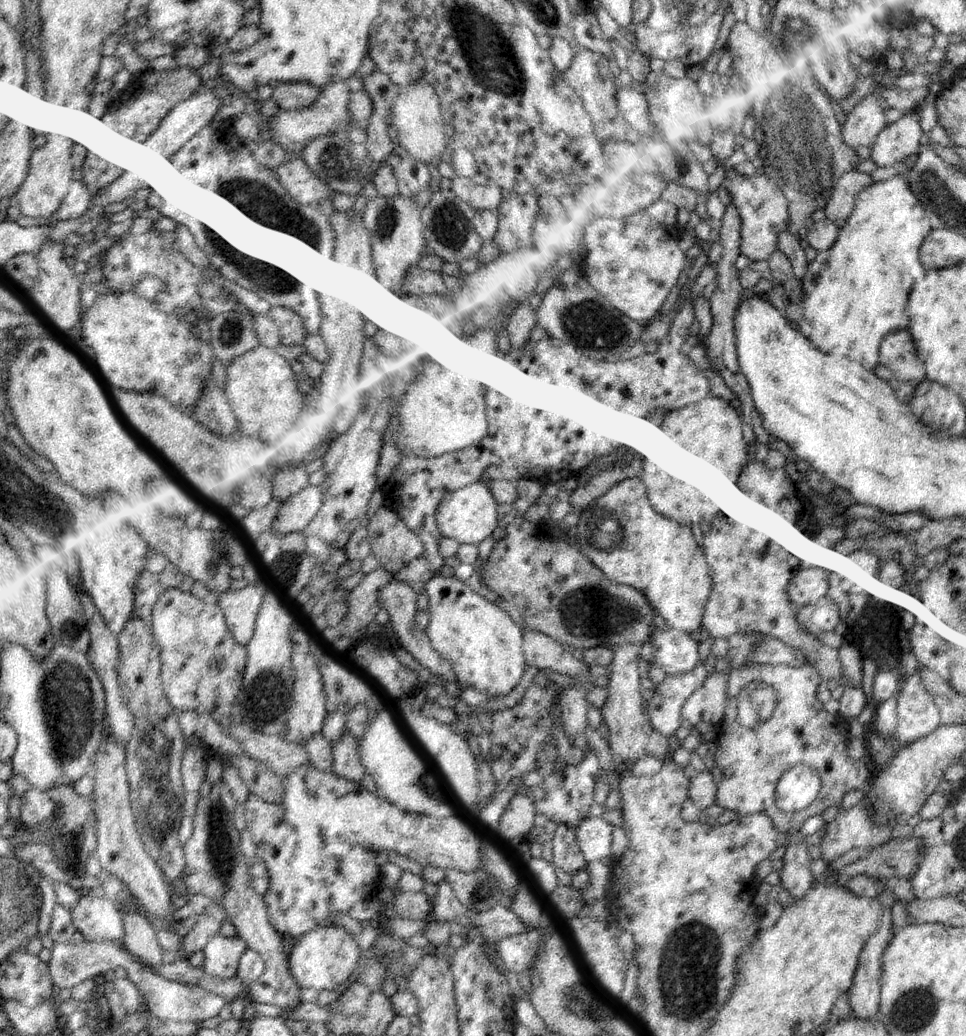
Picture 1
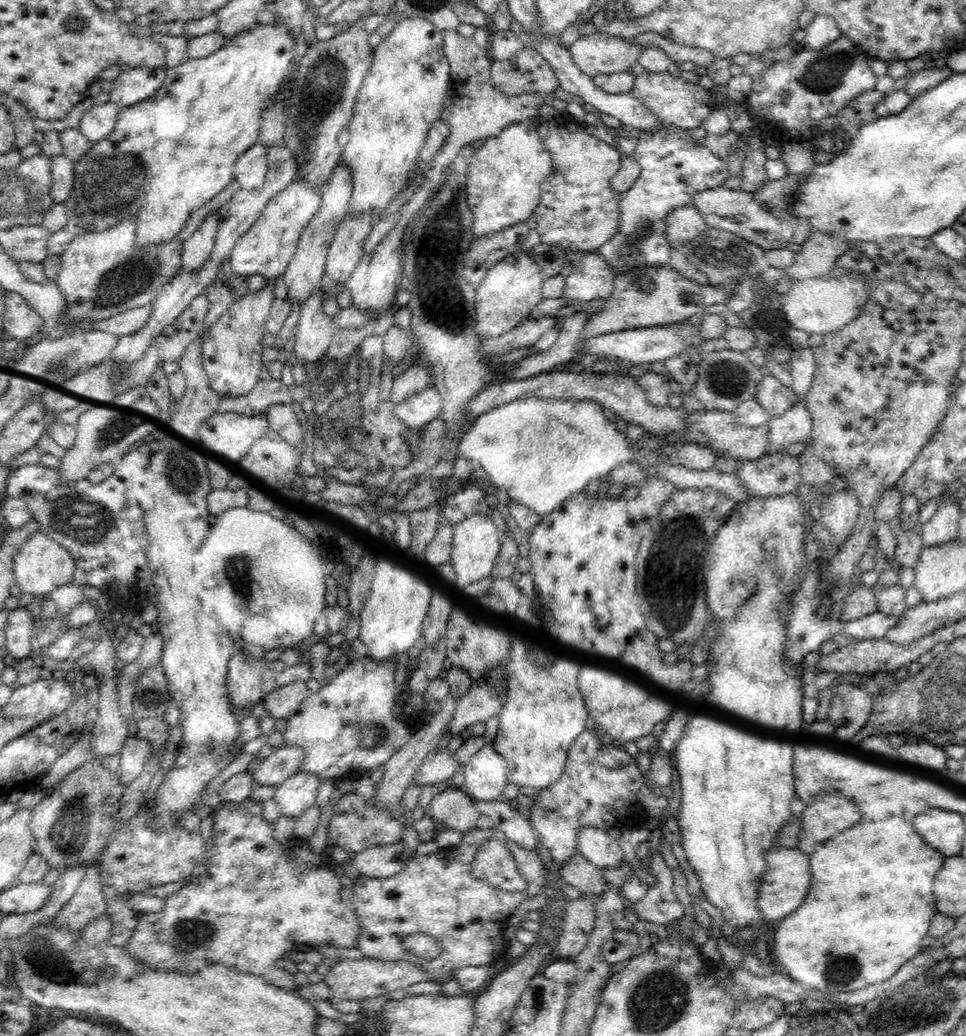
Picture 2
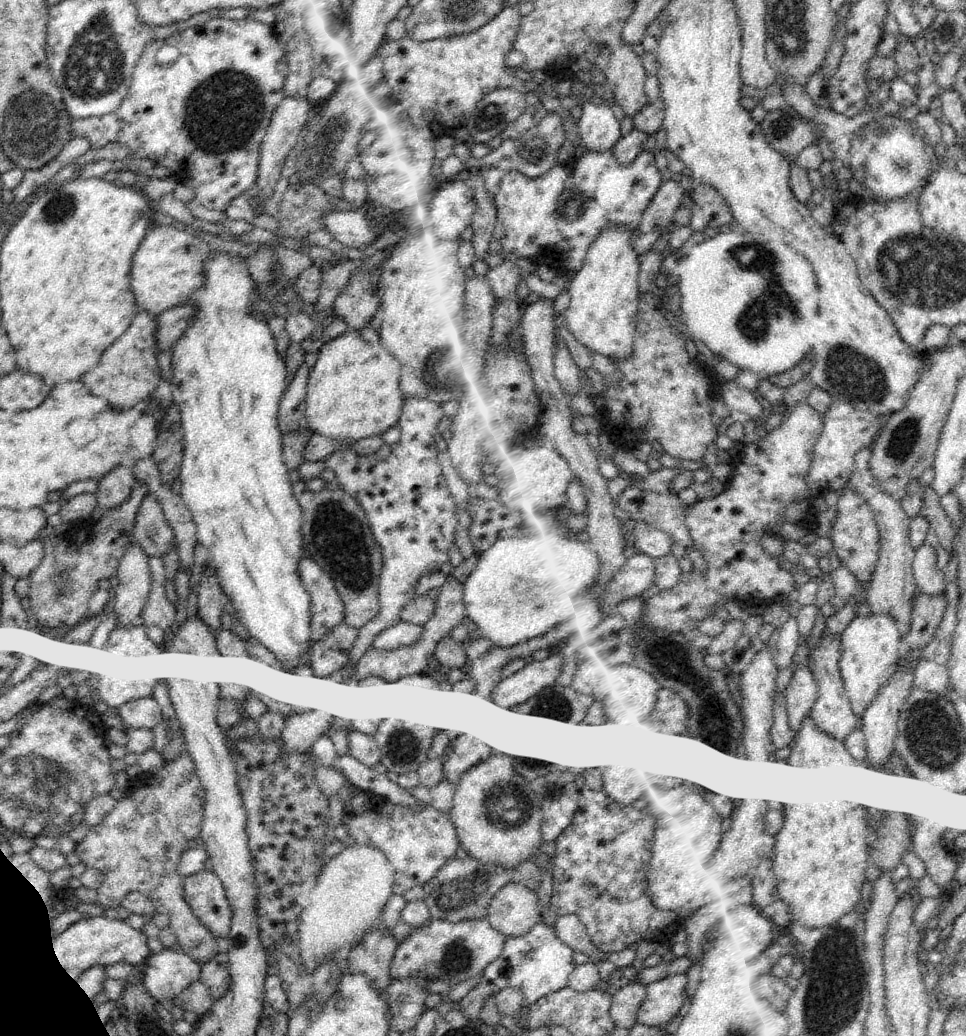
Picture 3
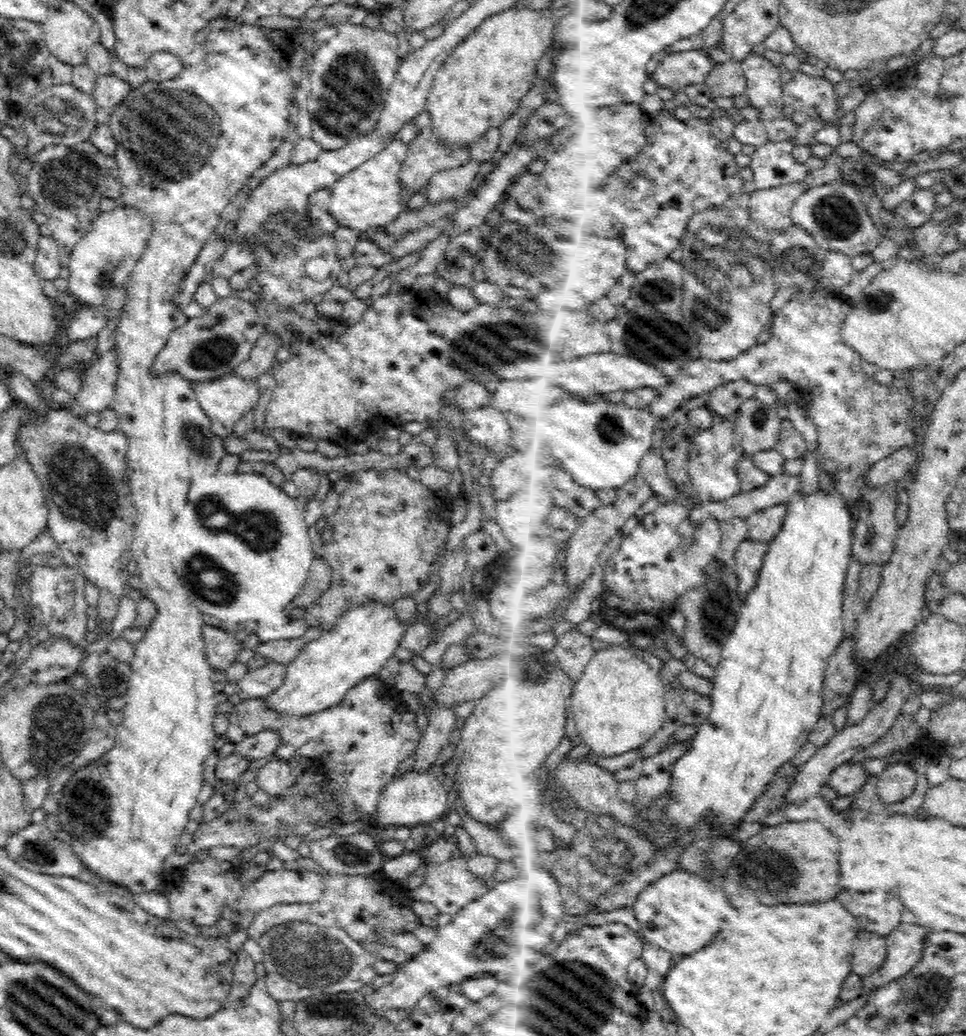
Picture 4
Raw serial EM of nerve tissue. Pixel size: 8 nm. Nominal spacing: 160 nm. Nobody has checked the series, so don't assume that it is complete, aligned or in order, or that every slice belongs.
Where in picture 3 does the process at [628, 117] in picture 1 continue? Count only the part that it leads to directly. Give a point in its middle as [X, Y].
[144, 711]

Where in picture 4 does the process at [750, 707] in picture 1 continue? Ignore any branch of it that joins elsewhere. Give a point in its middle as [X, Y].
[450, 886]

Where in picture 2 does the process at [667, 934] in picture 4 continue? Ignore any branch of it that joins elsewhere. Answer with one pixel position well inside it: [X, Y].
[785, 885]

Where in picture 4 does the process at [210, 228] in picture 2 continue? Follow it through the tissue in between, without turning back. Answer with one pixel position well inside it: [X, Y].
[237, 256]

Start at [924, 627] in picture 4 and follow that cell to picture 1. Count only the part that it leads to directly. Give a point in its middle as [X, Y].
[677, 109]

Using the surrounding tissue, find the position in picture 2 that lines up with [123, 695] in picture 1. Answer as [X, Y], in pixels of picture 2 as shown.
[170, 307]

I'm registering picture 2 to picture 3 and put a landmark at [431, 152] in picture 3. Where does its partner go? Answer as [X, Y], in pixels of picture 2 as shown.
[475, 847]

